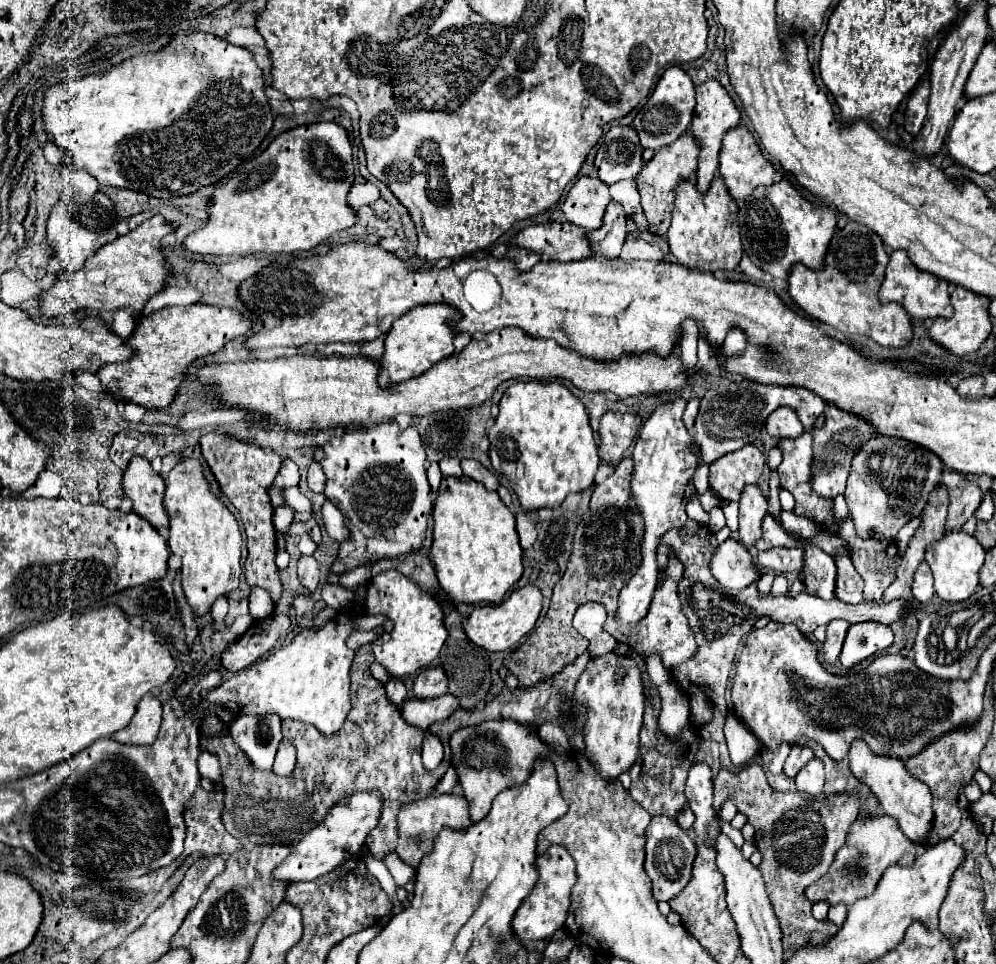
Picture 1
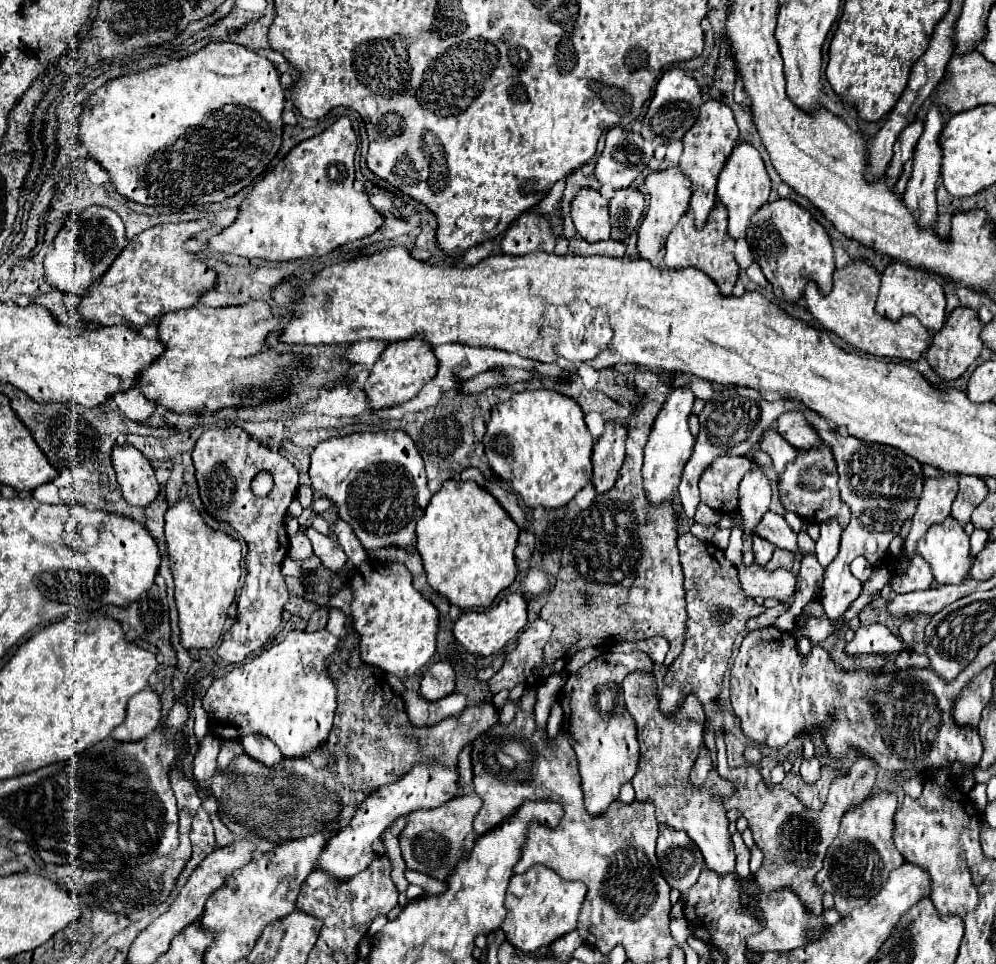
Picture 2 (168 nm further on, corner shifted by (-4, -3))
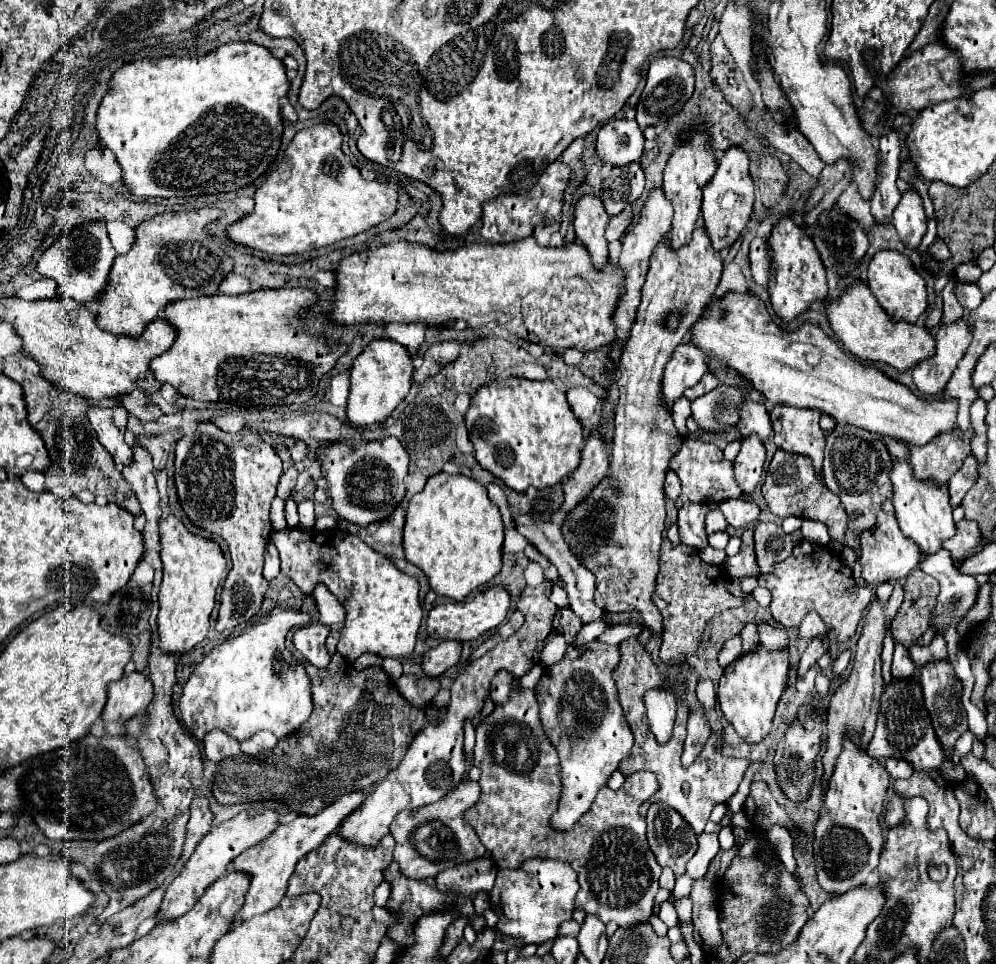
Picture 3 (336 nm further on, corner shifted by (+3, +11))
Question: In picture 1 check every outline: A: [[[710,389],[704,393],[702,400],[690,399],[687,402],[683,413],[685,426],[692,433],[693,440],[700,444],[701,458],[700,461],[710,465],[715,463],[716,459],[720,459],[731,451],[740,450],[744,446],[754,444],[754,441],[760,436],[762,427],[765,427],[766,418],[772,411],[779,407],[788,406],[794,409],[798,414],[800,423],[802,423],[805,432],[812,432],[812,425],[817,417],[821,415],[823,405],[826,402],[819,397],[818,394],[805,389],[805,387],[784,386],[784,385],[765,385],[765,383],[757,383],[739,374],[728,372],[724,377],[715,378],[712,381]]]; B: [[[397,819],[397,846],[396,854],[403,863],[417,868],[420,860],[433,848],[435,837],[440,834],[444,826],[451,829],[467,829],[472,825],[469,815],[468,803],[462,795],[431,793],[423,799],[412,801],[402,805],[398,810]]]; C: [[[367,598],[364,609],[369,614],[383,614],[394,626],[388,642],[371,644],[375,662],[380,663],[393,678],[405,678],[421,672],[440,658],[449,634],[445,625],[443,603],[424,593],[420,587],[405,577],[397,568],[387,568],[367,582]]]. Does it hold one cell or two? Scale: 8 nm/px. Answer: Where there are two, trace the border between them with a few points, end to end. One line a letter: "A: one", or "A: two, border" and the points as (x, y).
A: two, border (700, 400), (696, 416), (692, 432)
B: one
C: one

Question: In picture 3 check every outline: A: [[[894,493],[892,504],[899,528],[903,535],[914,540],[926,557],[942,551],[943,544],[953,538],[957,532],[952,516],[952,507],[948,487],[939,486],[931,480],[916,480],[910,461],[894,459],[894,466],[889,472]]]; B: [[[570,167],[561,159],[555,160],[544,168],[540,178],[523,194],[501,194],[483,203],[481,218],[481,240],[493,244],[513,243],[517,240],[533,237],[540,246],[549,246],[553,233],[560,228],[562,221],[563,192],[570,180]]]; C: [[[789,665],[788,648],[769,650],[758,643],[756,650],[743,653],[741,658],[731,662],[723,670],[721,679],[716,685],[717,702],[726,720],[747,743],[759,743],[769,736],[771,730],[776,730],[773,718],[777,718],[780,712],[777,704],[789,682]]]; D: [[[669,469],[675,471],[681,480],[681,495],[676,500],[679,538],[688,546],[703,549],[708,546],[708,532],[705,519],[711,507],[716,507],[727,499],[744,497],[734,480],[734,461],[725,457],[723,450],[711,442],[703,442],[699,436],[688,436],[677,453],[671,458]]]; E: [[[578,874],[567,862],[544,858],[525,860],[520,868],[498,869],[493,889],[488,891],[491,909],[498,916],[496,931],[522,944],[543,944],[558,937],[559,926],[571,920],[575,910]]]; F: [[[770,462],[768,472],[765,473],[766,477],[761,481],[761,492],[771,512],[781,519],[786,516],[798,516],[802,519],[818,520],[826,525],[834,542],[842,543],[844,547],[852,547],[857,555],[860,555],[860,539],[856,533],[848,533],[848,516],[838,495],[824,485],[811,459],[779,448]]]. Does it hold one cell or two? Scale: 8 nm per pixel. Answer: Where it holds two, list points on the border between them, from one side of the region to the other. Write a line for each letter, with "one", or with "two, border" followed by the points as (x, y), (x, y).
A: one
B: one
C: one
D: two, border (712, 506), (689, 501), (685, 502), (679, 509)
E: one
F: one

